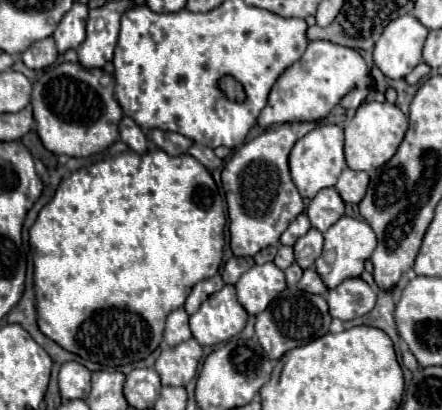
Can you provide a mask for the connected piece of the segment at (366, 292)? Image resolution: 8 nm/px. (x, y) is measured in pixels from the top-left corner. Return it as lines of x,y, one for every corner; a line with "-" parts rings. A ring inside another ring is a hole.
361,277
345,279
327,295
331,317
341,321
351,321
355,317
367,315
375,307
375,299
377,293

